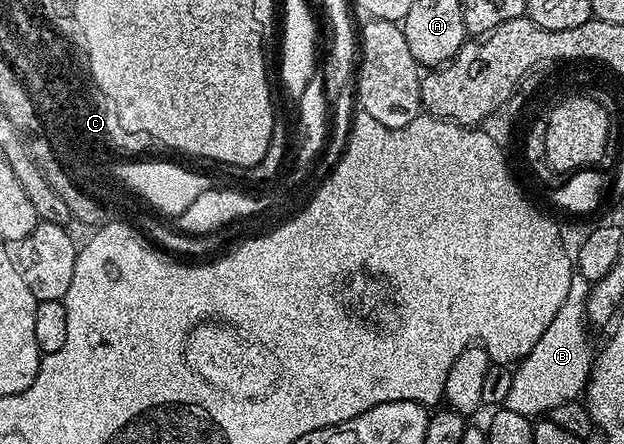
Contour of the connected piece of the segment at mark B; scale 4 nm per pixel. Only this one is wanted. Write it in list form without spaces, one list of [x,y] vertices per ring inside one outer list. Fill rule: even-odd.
[[[574,275],[571,290],[559,314],[551,318],[551,326],[543,330],[543,338],[531,346],[531,350],[513,368],[511,391],[507,393],[504,407],[530,418],[541,418],[550,414],[557,406],[576,401],[589,383],[589,371],[593,369],[595,348],[589,345],[590,325],[585,319],[585,303],[591,287],[590,281]]]

